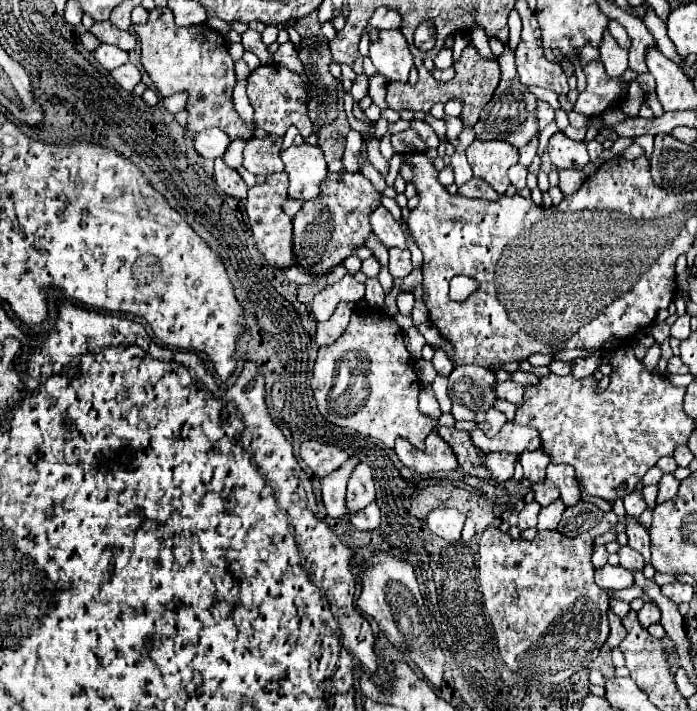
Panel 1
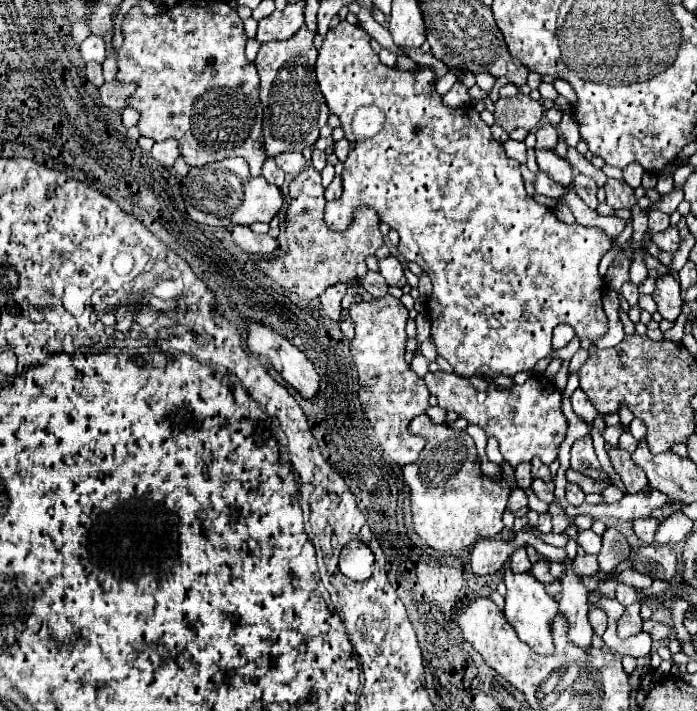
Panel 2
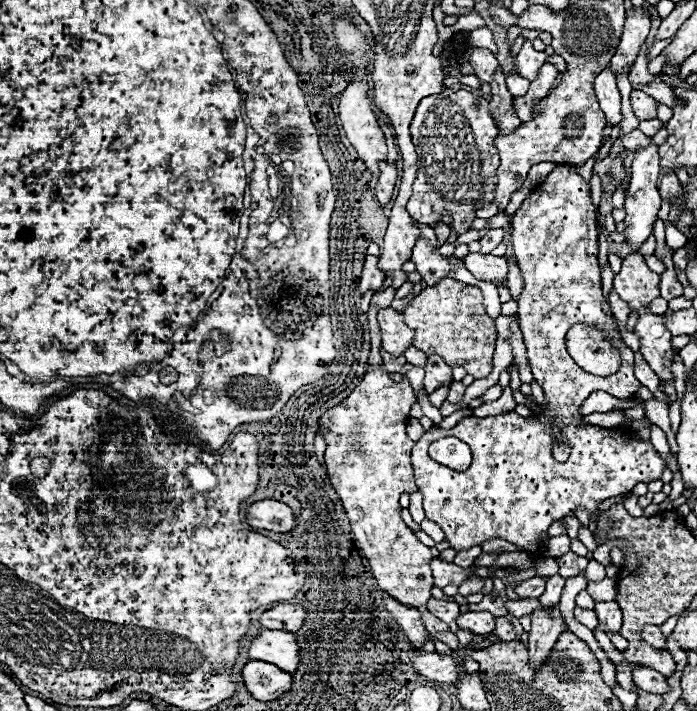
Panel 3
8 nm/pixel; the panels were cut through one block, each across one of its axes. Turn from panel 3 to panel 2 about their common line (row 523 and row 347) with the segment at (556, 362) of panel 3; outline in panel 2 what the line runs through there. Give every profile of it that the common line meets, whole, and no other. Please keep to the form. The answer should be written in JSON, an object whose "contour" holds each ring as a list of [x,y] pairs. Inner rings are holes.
{"contour":[[[340,20],[340,24],[336,28],[328,30],[328,36],[326,36],[316,60],[316,78],[324,98],[328,100],[330,112],[340,118],[346,138],[354,138],[354,144],[350,148],[348,160],[344,162],[344,172],[342,172],[344,192],[338,200],[328,202],[326,210],[324,210],[326,228],[332,230],[332,232],[344,232],[346,228],[350,228],[350,224],[354,220],[354,212],[358,212],[360,206],[370,206],[370,208],[376,210],[376,214],[380,216],[380,220],[384,224],[398,230],[398,234],[400,234],[398,250],[406,260],[414,260],[414,262],[420,264],[420,254],[422,254],[424,264],[420,268],[430,276],[432,286],[434,286],[434,290],[428,298],[428,316],[430,316],[430,322],[432,322],[430,340],[434,342],[438,354],[452,364],[452,368],[458,376],[464,376],[464,378],[472,378],[472,376],[494,378],[498,374],[514,376],[518,372],[532,372],[532,368],[536,366],[538,360],[548,358],[548,356],[554,354],[552,330],[558,322],[570,324],[576,330],[576,336],[580,340],[590,340],[592,344],[596,344],[608,332],[608,318],[606,318],[604,308],[602,308],[602,294],[604,294],[606,282],[598,272],[598,264],[600,264],[600,258],[612,248],[612,238],[608,238],[606,232],[600,230],[600,228],[586,228],[586,226],[580,226],[580,224],[562,224],[556,218],[552,208],[540,206],[530,196],[526,196],[524,180],[522,174],[520,174],[520,164],[506,156],[504,146],[492,138],[490,126],[482,122],[476,108],[462,106],[462,108],[454,110],[454,108],[444,106],[442,98],[434,90],[434,72],[428,70],[428,68],[420,68],[418,74],[410,74],[410,72],[402,72],[398,68],[384,66],[378,60],[378,54],[370,46],[368,32],[364,28],[360,28],[360,24],[348,24],[346,20]],[[372,104],[378,106],[384,112],[384,116],[386,116],[384,128],[368,140],[356,138],[354,132],[352,132],[354,112],[360,106],[372,106]]]}

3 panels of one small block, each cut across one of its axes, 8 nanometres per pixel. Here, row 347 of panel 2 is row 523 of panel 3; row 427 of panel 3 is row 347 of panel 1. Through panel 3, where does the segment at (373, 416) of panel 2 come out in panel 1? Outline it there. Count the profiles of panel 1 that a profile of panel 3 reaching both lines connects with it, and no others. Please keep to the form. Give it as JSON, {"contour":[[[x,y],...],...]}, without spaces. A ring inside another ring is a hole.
{"contour":[[[356,308],[344,334],[334,344],[318,350],[312,390],[318,410],[336,426],[348,428],[342,438],[342,450],[358,456],[370,468],[394,462],[390,448],[394,448],[398,436],[408,436],[414,446],[424,448],[424,438],[438,424],[436,418],[418,410],[420,382],[414,358],[404,346],[402,328],[394,316],[378,308]]]}

